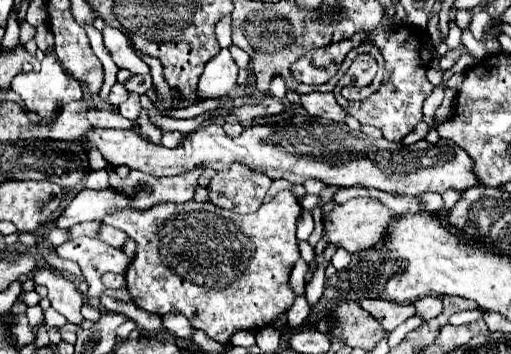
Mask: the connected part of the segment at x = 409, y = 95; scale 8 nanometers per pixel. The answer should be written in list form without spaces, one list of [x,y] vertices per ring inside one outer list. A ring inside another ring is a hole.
[[[377,28],[375,32],[371,32],[369,38],[377,44],[377,48],[385,58],[385,80],[381,88],[369,98],[361,102],[347,102],[345,98],[341,98],[339,104],[347,114],[355,116],[361,124],[369,124],[381,130],[381,134],[387,140],[401,142],[415,128],[415,124],[421,122],[423,118],[421,106],[425,98],[433,92],[433,84],[425,76],[425,70],[431,62],[433,46],[427,34],[415,28],[395,28],[393,32],[385,32],[383,28]]]

